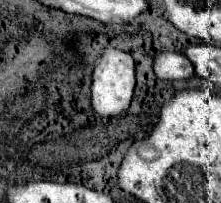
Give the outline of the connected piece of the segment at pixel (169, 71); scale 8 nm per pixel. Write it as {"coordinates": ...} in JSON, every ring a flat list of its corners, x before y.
{"coordinates":[[159,51,153,57,153,73,165,81,183,81,193,77,193,65,189,59,175,51]]}

